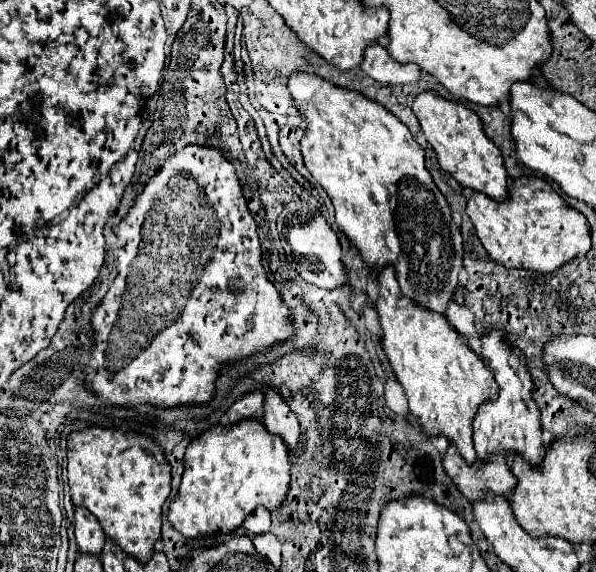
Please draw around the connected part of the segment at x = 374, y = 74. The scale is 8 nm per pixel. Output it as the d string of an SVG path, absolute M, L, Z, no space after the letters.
M373 43L365 49L365 59L361 63L361 69L371 79L385 85L409 85L417 83L421 77L421 69L417 69L417 65L397 63L379 43Z

